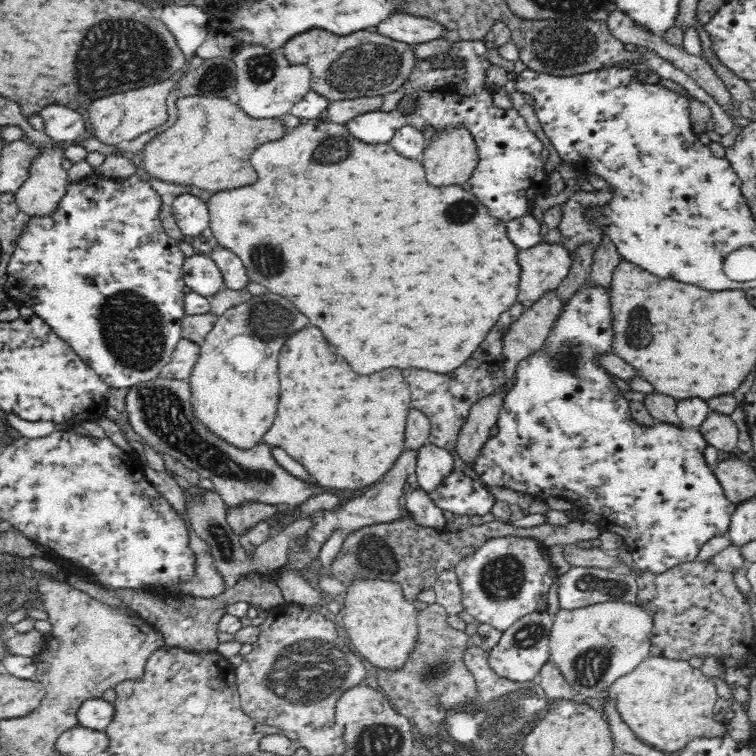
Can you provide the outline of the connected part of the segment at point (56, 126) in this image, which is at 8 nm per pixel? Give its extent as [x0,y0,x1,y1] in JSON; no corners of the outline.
[39,104,86,143]

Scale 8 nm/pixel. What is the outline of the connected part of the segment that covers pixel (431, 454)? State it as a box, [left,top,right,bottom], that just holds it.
[418,444,454,492]

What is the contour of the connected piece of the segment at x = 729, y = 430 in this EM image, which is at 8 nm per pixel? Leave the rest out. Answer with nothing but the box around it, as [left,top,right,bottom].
[698,411,738,452]

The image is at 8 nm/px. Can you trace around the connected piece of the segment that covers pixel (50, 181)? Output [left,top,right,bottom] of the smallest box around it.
[15,146,69,216]

